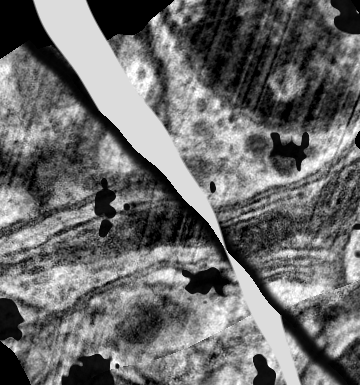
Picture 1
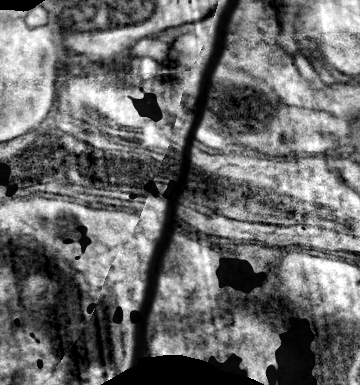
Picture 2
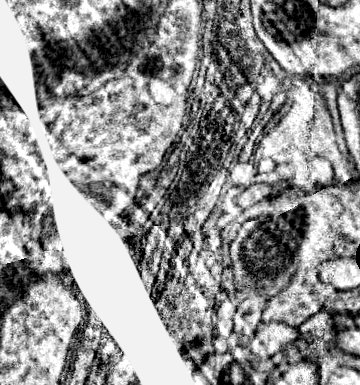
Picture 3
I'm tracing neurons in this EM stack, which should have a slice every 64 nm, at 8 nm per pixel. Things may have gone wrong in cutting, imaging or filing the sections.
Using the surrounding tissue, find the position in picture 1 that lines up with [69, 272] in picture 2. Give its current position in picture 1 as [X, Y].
[267, 116]

